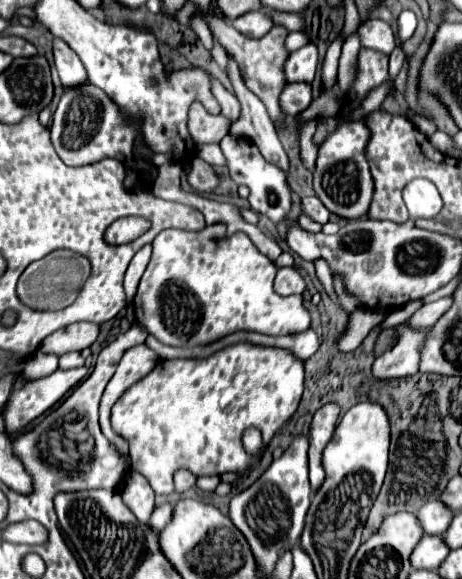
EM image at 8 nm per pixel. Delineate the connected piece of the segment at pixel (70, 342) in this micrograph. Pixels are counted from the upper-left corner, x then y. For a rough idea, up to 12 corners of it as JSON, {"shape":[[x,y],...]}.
{"shape":[[93,322],[69,324],[41,344],[41,352],[89,348],[99,336]]}

